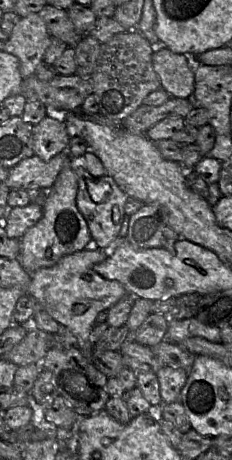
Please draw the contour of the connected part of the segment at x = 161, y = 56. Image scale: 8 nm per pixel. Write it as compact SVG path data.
M160 44L156 45L152 55L152 62L160 80L160 89L174 97L191 97L195 89L195 59L196 56L175 54Z

